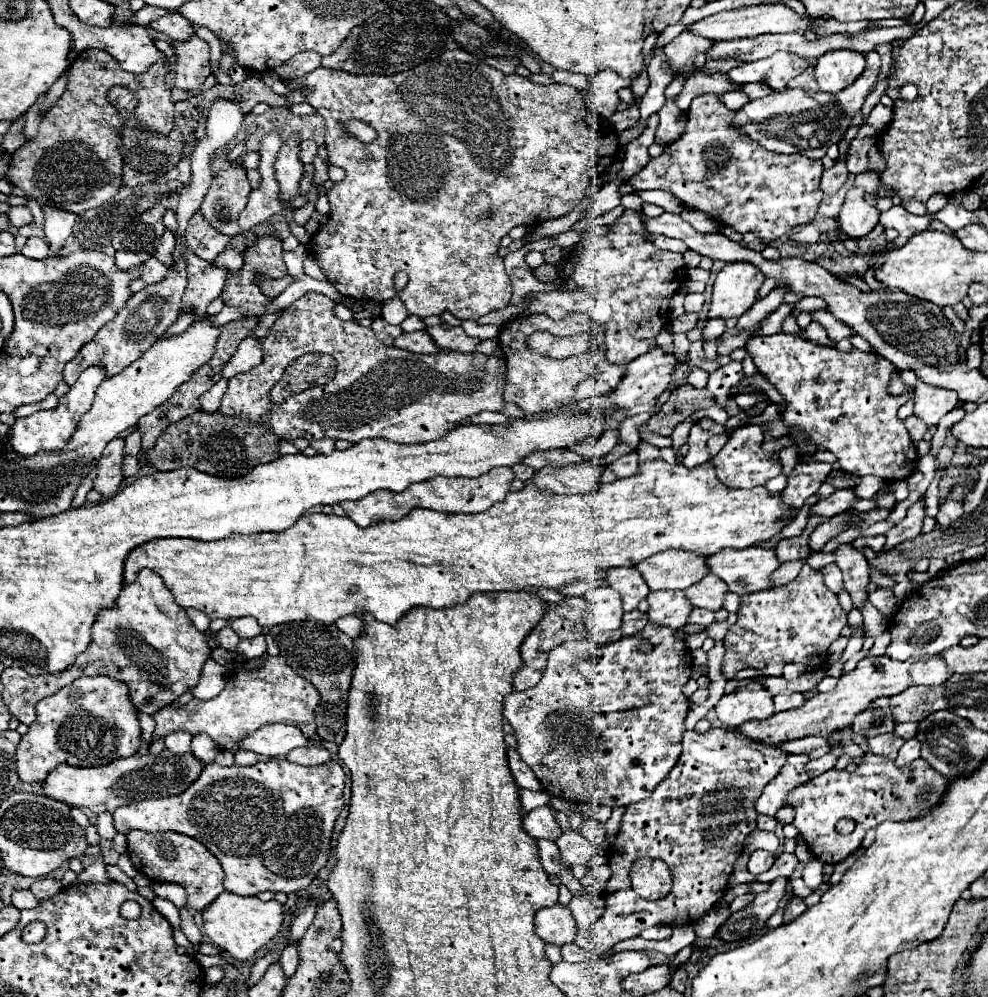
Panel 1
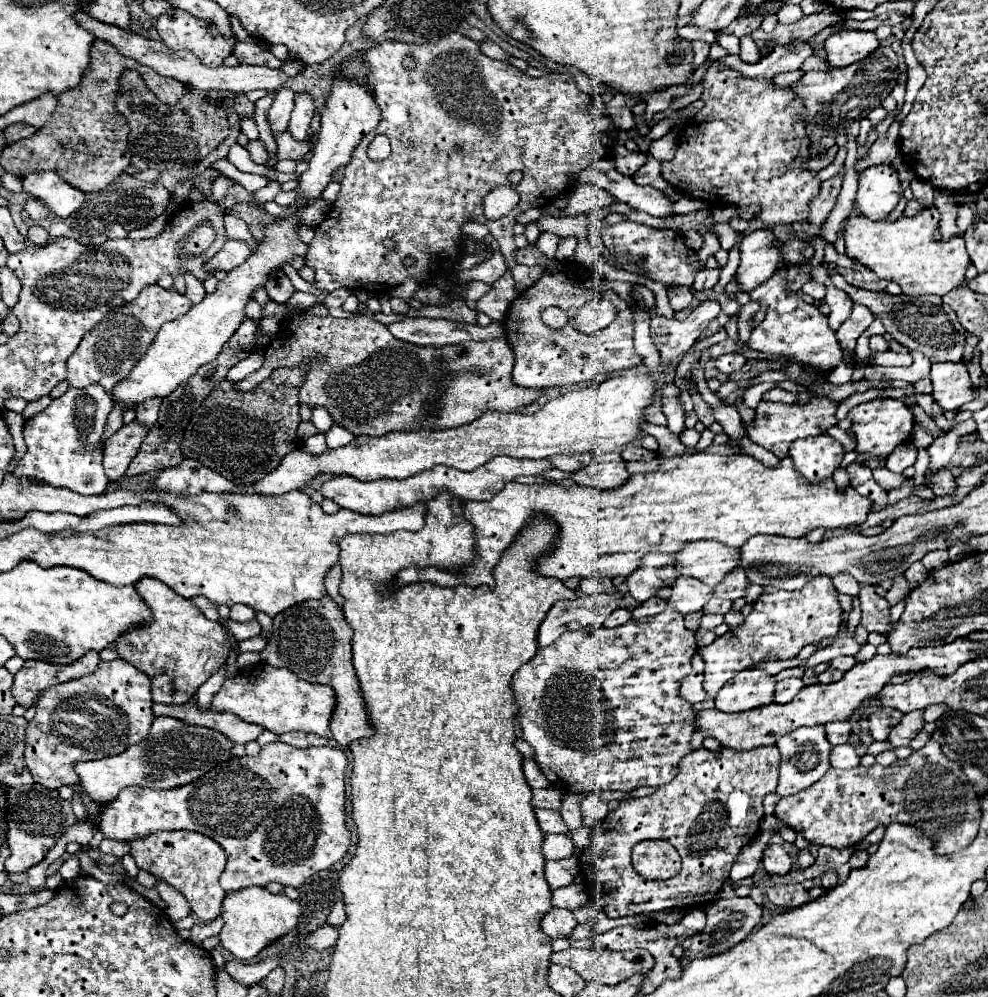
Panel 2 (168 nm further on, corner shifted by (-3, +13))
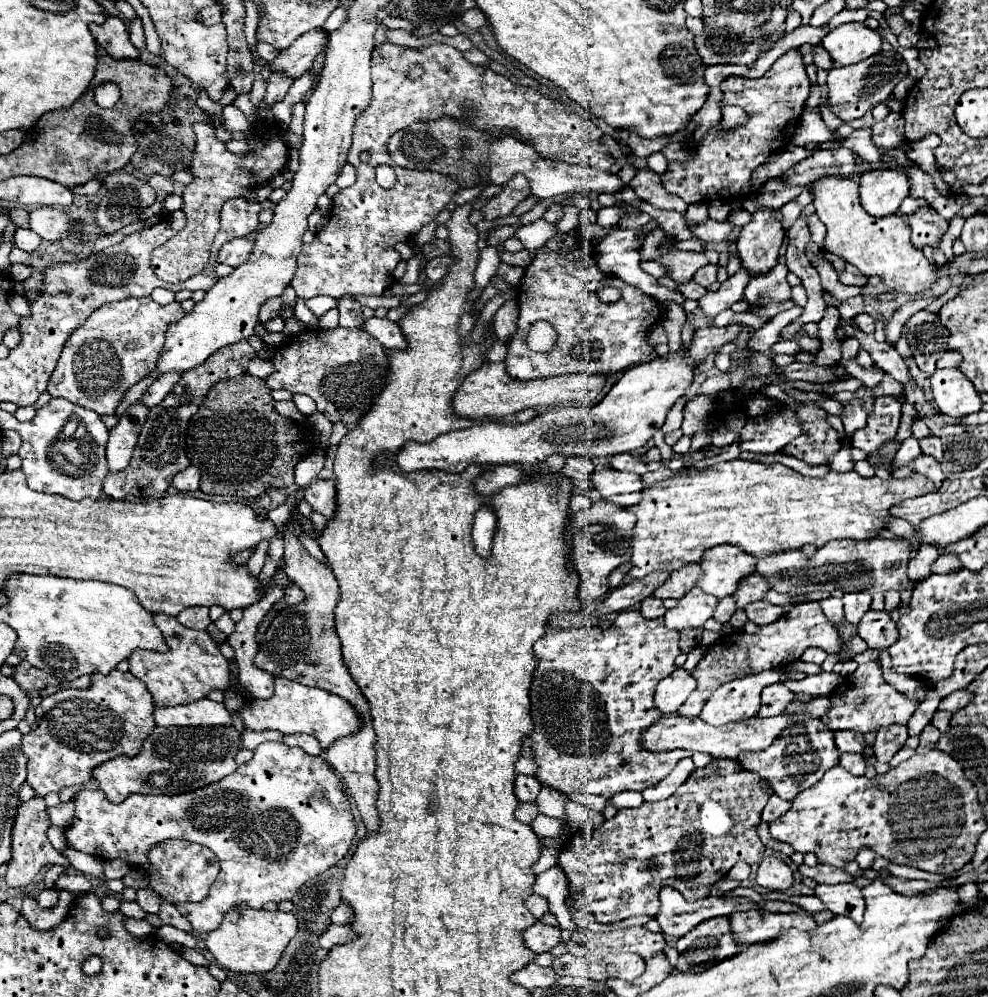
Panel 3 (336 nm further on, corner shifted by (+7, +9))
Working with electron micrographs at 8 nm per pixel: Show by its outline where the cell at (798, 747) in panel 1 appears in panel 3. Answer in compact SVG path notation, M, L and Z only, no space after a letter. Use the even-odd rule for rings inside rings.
M840 730L840 732L834 732L834 738L836 738L836 746L838 746L840 752L856 752L856 754L864 754L864 748L866 748L864 734Z

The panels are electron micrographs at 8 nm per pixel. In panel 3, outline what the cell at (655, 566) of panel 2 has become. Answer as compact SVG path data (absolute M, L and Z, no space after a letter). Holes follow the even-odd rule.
M696 564L692 566L686 566L682 570L676 570L672 572L672 576L654 592L656 598L682 598L692 586L696 586L698 582L698 574L702 572L702 568Z

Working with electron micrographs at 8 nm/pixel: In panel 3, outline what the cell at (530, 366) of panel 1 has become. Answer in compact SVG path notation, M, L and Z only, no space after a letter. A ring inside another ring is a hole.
M580 240L574 250L552 252L546 246L536 250L534 260L524 272L518 286L518 330L508 344L506 370L516 380L536 380L560 374L612 374L628 366L646 362L654 346L648 342L648 332L664 316L664 306L646 296L640 288L630 286L614 276L604 274L596 266L596 252L590 240ZM600 284L612 284L622 290L622 300L606 304L598 300L596 288ZM546 320L558 332L558 344L546 354L532 352L526 344L528 330L534 322Z

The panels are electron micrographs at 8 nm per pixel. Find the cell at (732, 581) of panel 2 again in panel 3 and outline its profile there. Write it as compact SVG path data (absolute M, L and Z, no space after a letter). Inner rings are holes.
M752 574L752 576L748 576L748 578L740 584L740 588L738 588L738 592L736 592L734 596L736 596L736 600L738 600L738 606L744 608L744 606L750 604L750 602L764 600L766 594L768 594L768 590L772 590L770 582L766 582L766 578L762 578L762 574Z

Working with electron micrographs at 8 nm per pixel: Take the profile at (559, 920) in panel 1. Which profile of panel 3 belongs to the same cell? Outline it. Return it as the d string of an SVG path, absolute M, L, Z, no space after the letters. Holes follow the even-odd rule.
M536 922L524 932L524 944L534 954L550 952L556 944L560 944L560 928L552 928L542 922Z

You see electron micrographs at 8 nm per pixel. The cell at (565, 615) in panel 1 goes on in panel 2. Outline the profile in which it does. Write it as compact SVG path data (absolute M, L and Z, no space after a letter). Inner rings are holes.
M580 594L574 600L556 602L538 630L538 648L550 646L560 634L584 626L600 626L616 608L612 594Z

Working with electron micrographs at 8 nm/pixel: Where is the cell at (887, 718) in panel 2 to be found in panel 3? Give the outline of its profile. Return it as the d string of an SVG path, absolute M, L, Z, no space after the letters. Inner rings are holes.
M888 726L876 732L876 742L874 742L874 752L880 762L890 762L892 756L904 746L908 738L908 728L906 726Z

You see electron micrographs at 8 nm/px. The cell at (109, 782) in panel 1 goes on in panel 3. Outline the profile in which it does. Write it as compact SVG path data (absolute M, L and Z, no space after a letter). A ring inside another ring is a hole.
M156 726L154 732L144 740L144 746L136 758L118 756L114 760L108 760L106 764L102 764L94 770L94 780L100 784L100 790L106 794L106 798L114 804L124 802L128 798L128 794L182 794L182 792L190 792L190 790L198 790L202 786L214 784L218 780L222 780L224 776L232 774L238 768L238 764L234 760L238 750L240 750L240 734L236 732L234 726L204 726L204 728ZM160 778L166 778L164 786L158 786Z

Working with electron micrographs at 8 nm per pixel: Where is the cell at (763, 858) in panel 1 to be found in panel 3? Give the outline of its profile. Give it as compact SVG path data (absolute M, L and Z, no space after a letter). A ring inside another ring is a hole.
M764 856L762 864L758 866L756 872L756 884L768 890L776 890L776 892L784 892L794 884L794 876L792 870L786 862L782 862L780 856Z

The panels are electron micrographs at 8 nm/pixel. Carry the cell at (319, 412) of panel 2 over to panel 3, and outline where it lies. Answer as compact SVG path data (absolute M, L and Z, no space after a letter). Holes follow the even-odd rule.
M294 394L294 396L292 396L292 400L294 400L294 404L298 406L298 410L300 410L304 416L312 416L312 414L316 412L316 404L314 404L314 400L312 400L310 396Z

